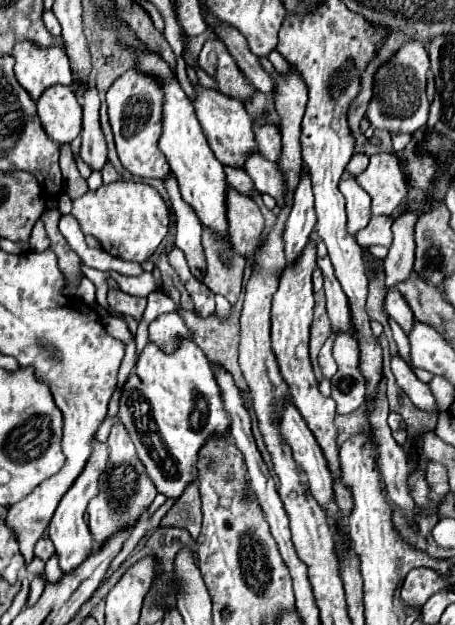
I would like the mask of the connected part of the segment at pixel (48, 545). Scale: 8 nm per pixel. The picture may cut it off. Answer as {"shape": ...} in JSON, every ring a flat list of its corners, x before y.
{"shape":[[41,539,41,541,37,543,37,547,35,547,35,555,37,555,41,561,47,561,49,557,55,555,55,547,53,547,53,543,51,543,49,539]]}

